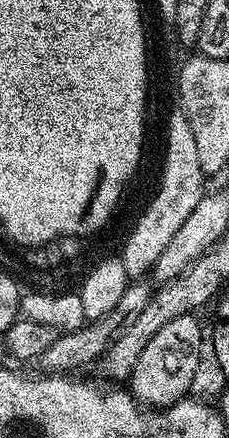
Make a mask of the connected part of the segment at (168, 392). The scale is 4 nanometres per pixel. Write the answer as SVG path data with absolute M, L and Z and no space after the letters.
M194 314L176 316L176 320L168 320L168 324L144 344L144 352L140 352L140 360L136 360L136 368L128 379L130 393L143 407L165 408L191 393L190 385L202 362L202 326L196 319Z

